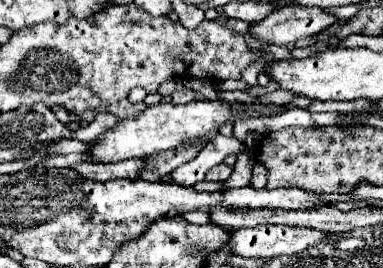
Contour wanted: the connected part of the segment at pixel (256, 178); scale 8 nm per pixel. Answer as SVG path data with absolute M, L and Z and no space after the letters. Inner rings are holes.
M256 164L256 166L254 166L250 186L252 186L252 188L256 188L256 190L260 190L260 188L264 188L264 186L266 186L266 168L264 168L264 166L260 166L260 164Z

